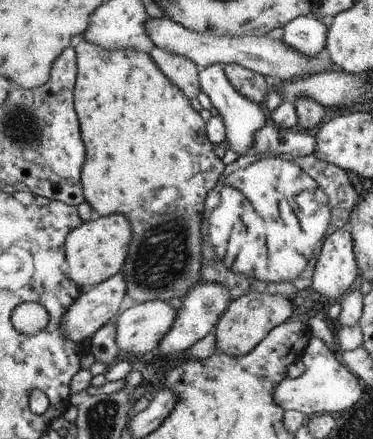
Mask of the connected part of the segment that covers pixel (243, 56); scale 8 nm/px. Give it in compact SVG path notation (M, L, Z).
M166 16L148 20L144 24L144 28L148 30L148 36L152 38L155 46L162 50L168 50L172 54L180 54L184 58L190 58L199 68L206 68L206 66L212 66L212 64L227 65L236 63L260 73L262 76L270 76L278 83L288 82L292 78L306 78L306 76L312 76L312 74L322 74L322 72L333 71L336 68L325 53L314 56L314 58L306 58L304 54L296 52L292 46L284 44L282 38L273 39L267 34L260 37L200 34L200 32L184 28L184 26Z

